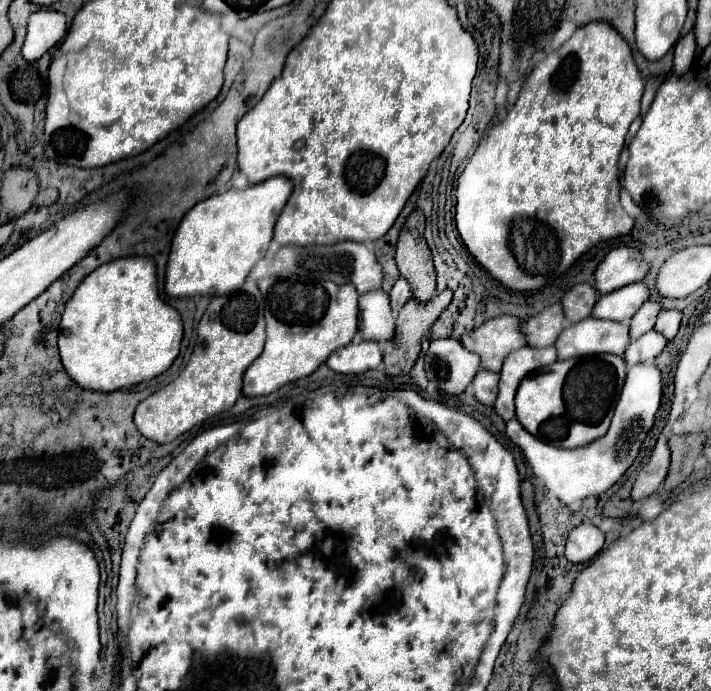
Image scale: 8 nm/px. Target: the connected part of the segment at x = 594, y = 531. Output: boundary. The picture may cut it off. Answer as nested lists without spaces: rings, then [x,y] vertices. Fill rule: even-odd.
[[[581,524],[569,532],[565,556],[569,562],[589,562],[601,548],[603,548],[605,536],[603,532],[593,524]]]

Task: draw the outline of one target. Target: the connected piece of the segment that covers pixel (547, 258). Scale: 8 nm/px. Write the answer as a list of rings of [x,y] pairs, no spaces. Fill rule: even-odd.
[[[589,22],[589,24],[581,26],[559,50],[551,52],[543,62],[539,62],[533,68],[533,72],[527,76],[527,80],[525,80],[525,84],[519,92],[519,98],[517,98],[515,106],[509,108],[505,120],[495,124],[489,130],[489,134],[483,138],[483,142],[477,146],[475,154],[471,156],[469,164],[465,166],[465,170],[463,170],[463,174],[459,176],[459,182],[457,182],[455,222],[457,222],[459,236],[461,236],[463,244],[467,246],[467,250],[505,288],[517,290],[517,292],[529,292],[529,290],[545,288],[551,280],[561,276],[571,264],[575,264],[587,250],[591,250],[599,242],[619,238],[619,236],[625,236],[625,234],[631,232],[633,218],[619,204],[621,186],[619,186],[619,166],[617,166],[617,162],[619,162],[619,154],[621,154],[623,144],[625,144],[625,134],[627,134],[631,122],[635,120],[635,116],[639,116],[641,96],[643,96],[643,78],[641,78],[641,74],[639,74],[639,70],[633,62],[631,48],[623,40],[623,36],[615,28],[611,28],[607,22]],[[515,248],[521,250],[521,262],[517,260]]]

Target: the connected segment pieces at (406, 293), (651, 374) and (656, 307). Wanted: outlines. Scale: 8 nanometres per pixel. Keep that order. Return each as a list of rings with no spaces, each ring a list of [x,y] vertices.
[[[399,278],[389,296],[391,296],[391,310],[393,310],[393,314],[397,314],[405,306],[405,302],[411,298],[411,288],[409,288],[407,280]]]
[[[651,362],[635,364],[627,370],[627,380],[621,390],[621,398],[617,402],[611,428],[603,438],[587,444],[585,448],[561,450],[543,444],[541,440],[525,432],[525,428],[515,418],[507,422],[507,436],[523,450],[525,460],[529,462],[533,474],[545,484],[545,488],[551,494],[555,494],[563,506],[571,506],[585,500],[587,496],[599,496],[607,492],[635,462],[639,448],[653,426],[655,414],[661,406],[661,398],[663,398],[661,370]]]
[[[647,300],[647,302],[641,306],[641,310],[629,320],[629,334],[631,334],[631,338],[635,340],[635,338],[639,338],[641,334],[653,330],[653,328],[655,328],[655,322],[657,322],[657,316],[659,316],[661,310],[663,310],[661,302]]]

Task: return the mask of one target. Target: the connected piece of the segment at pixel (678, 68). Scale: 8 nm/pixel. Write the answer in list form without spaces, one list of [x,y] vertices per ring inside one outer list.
[[[689,32],[687,36],[683,36],[677,44],[675,44],[675,58],[673,58],[673,74],[681,76],[689,70],[693,58],[695,58],[695,36],[693,32]]]

